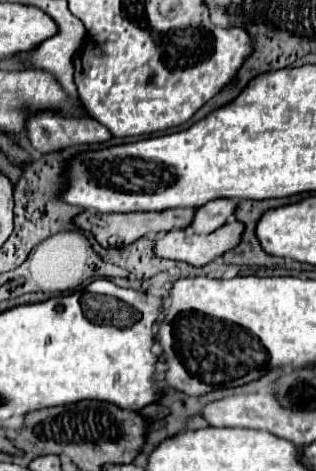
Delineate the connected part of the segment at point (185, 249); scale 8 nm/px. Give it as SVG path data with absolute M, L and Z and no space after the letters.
M230 219L210 235L198 235L190 229L170 231L164 237L156 239L156 255L160 255L162 259L184 261L194 267L204 267L216 257L234 249L240 243L242 233L244 223L240 223L238 219Z

